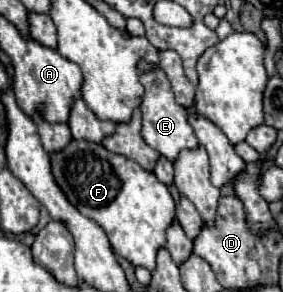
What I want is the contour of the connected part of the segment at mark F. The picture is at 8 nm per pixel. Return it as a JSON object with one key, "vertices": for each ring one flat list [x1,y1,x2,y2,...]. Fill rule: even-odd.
{"vertices":[[74,138,66,148,50,154,50,168,68,202,106,230,114,254,130,260,134,266,154,268,156,250,166,244,164,230,176,214,176,204,166,184,154,172,146,172,138,162,106,150,102,144]]}

